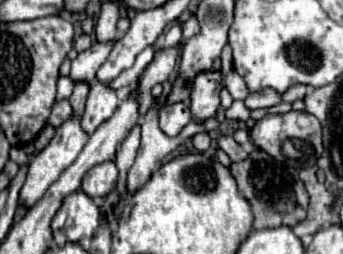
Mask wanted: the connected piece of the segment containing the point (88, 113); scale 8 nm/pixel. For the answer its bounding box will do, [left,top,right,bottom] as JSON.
[81,81,117,135]

